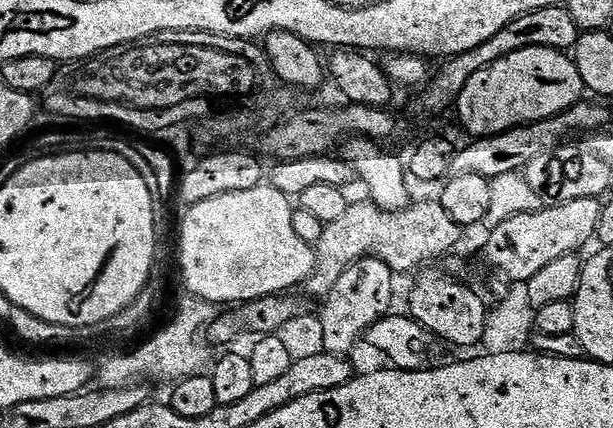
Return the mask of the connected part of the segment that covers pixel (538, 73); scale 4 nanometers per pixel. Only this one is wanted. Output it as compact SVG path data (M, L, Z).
M527 48L518 50L491 68L478 70L456 99L454 112L460 115L460 124L469 132L469 137L497 136L523 124L549 120L566 109L581 103L586 89L582 74L578 74L575 59L568 52L556 48Z

